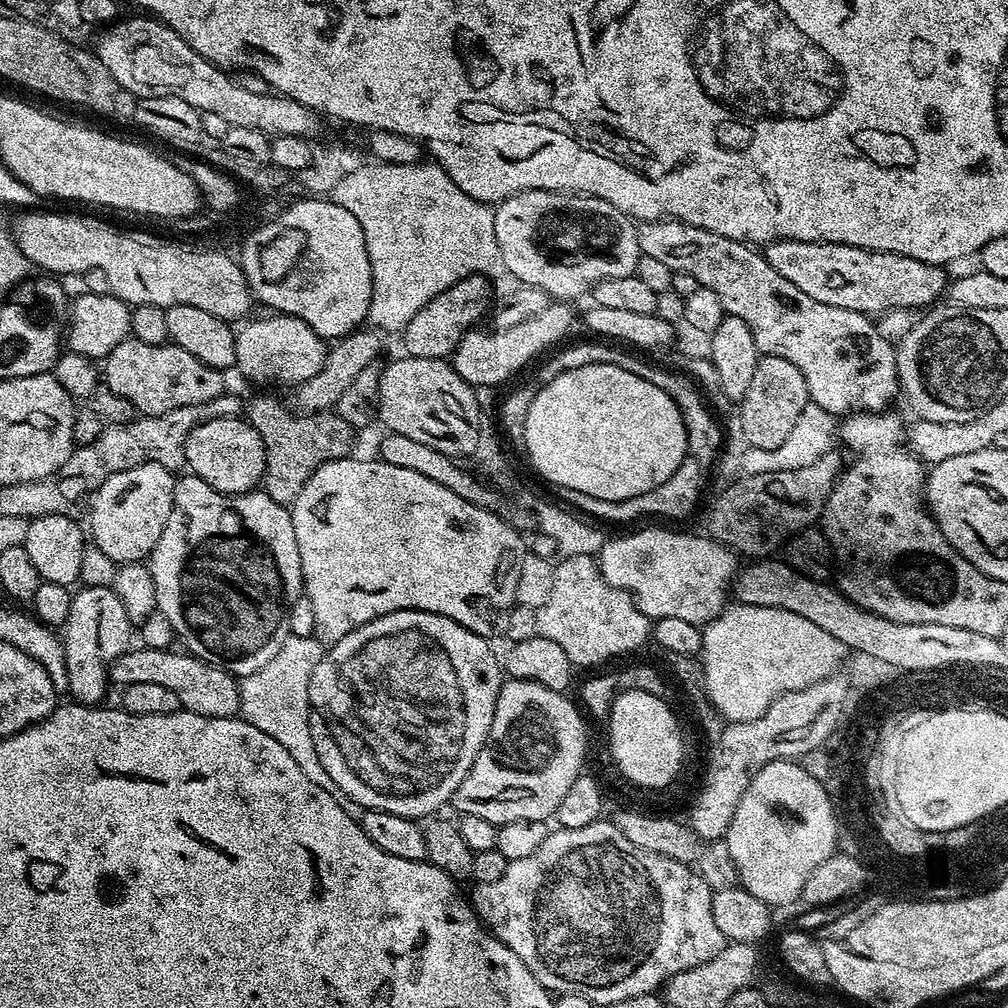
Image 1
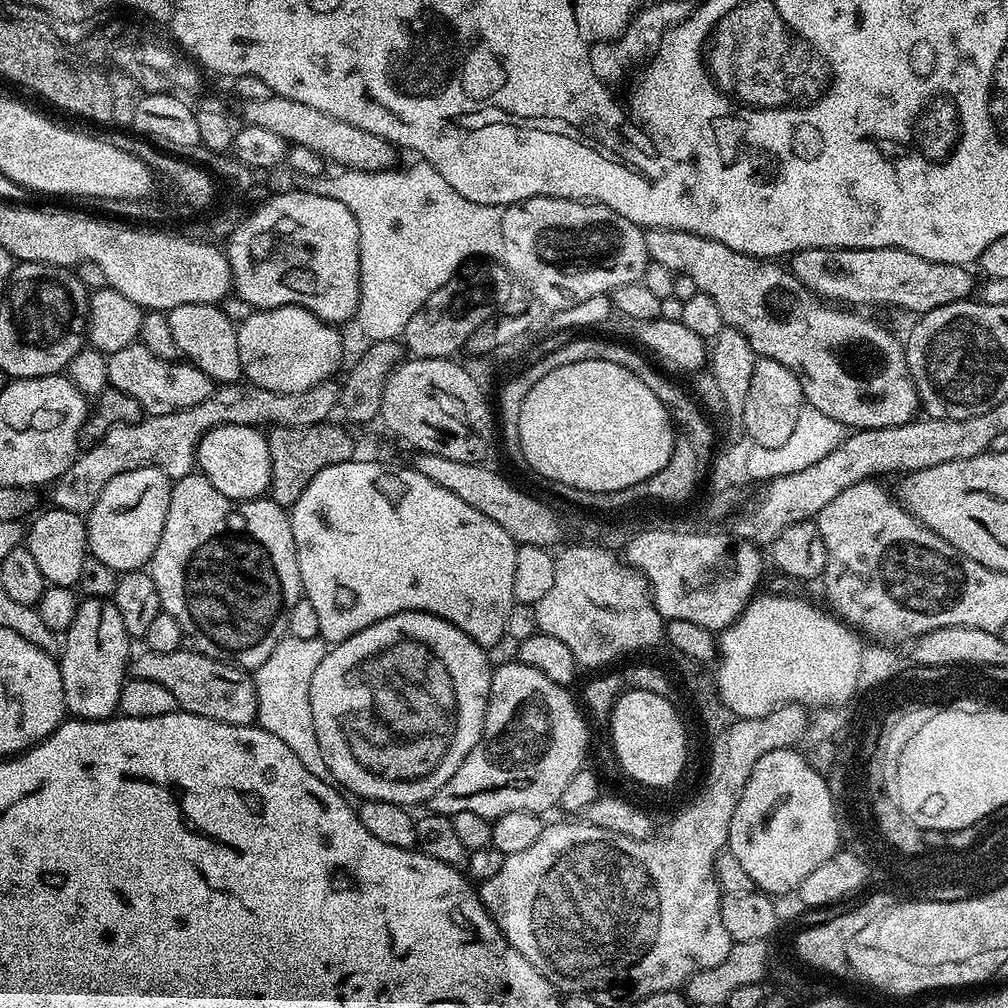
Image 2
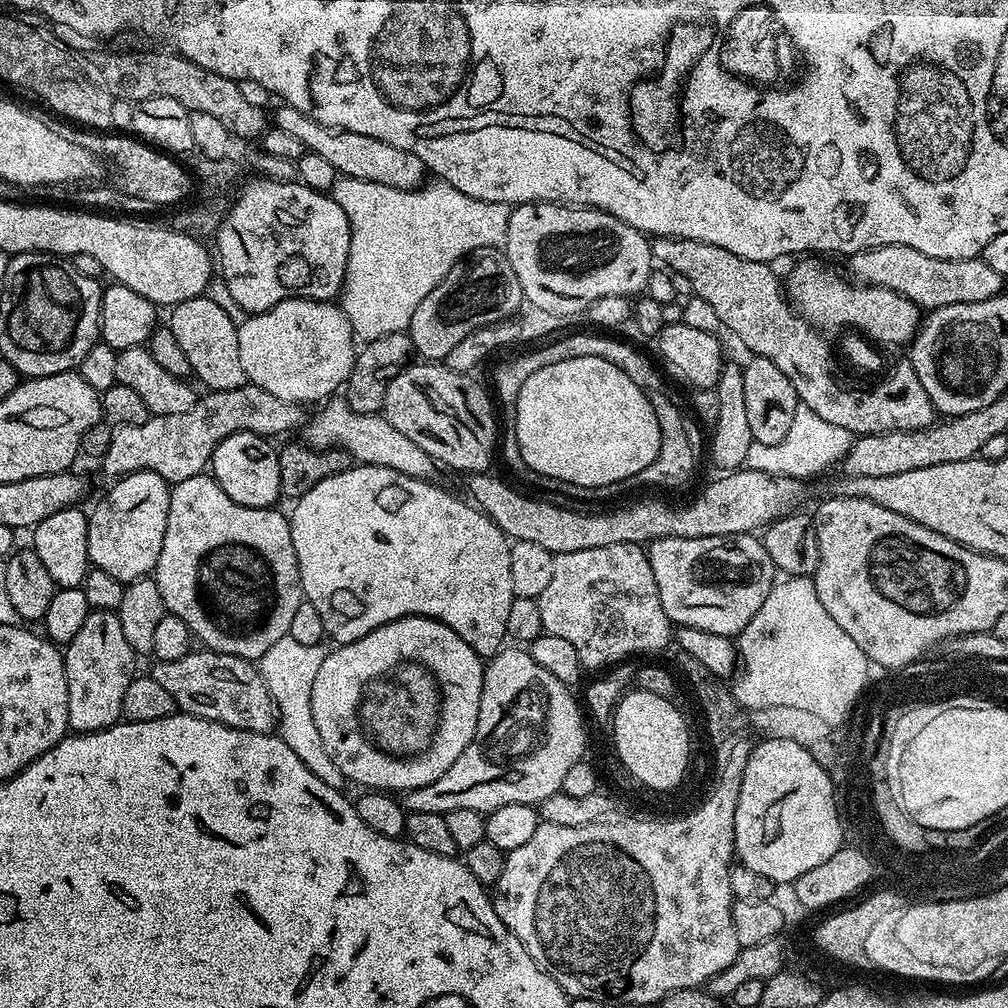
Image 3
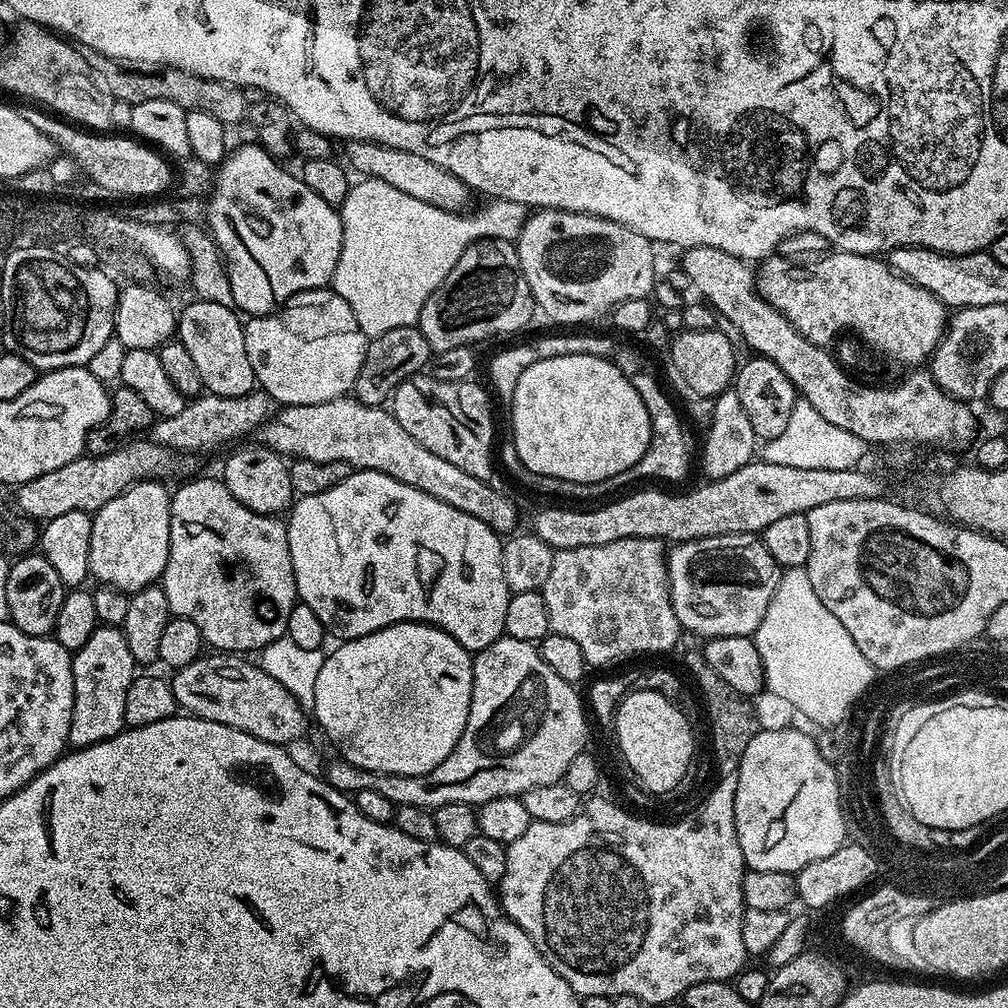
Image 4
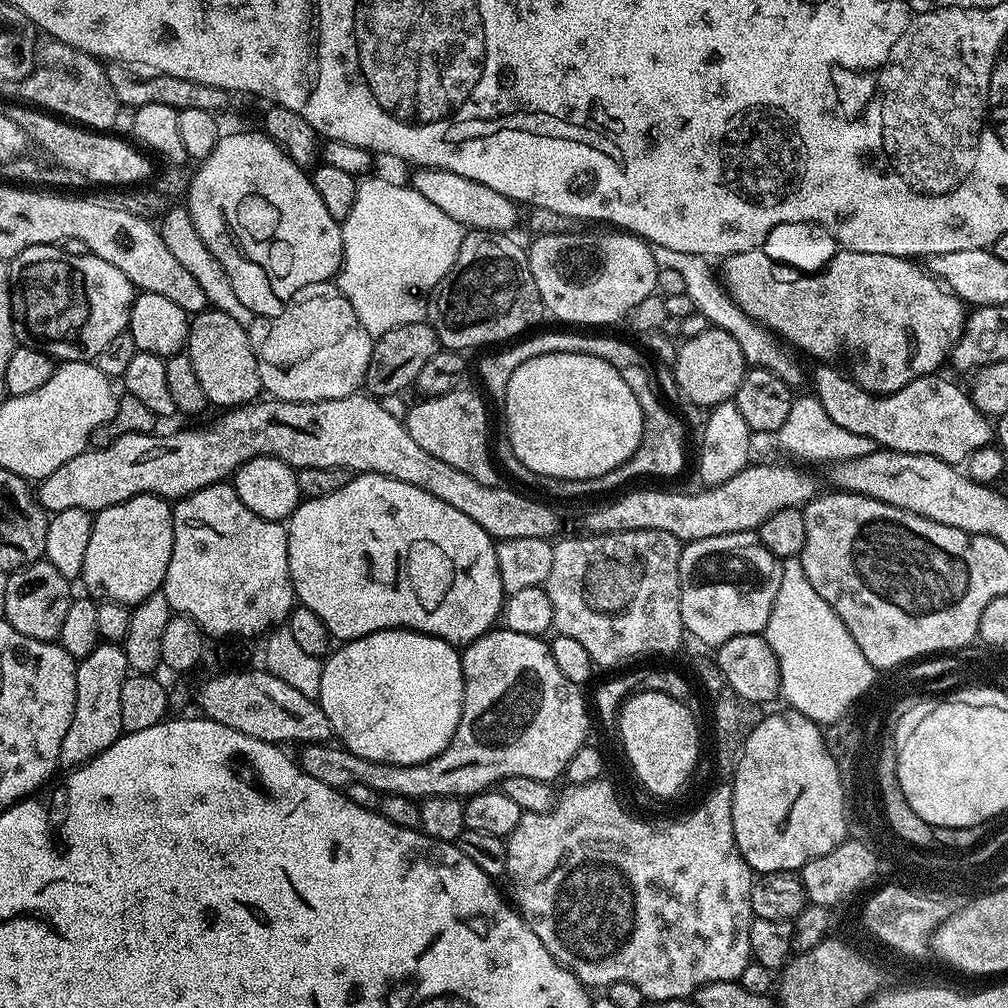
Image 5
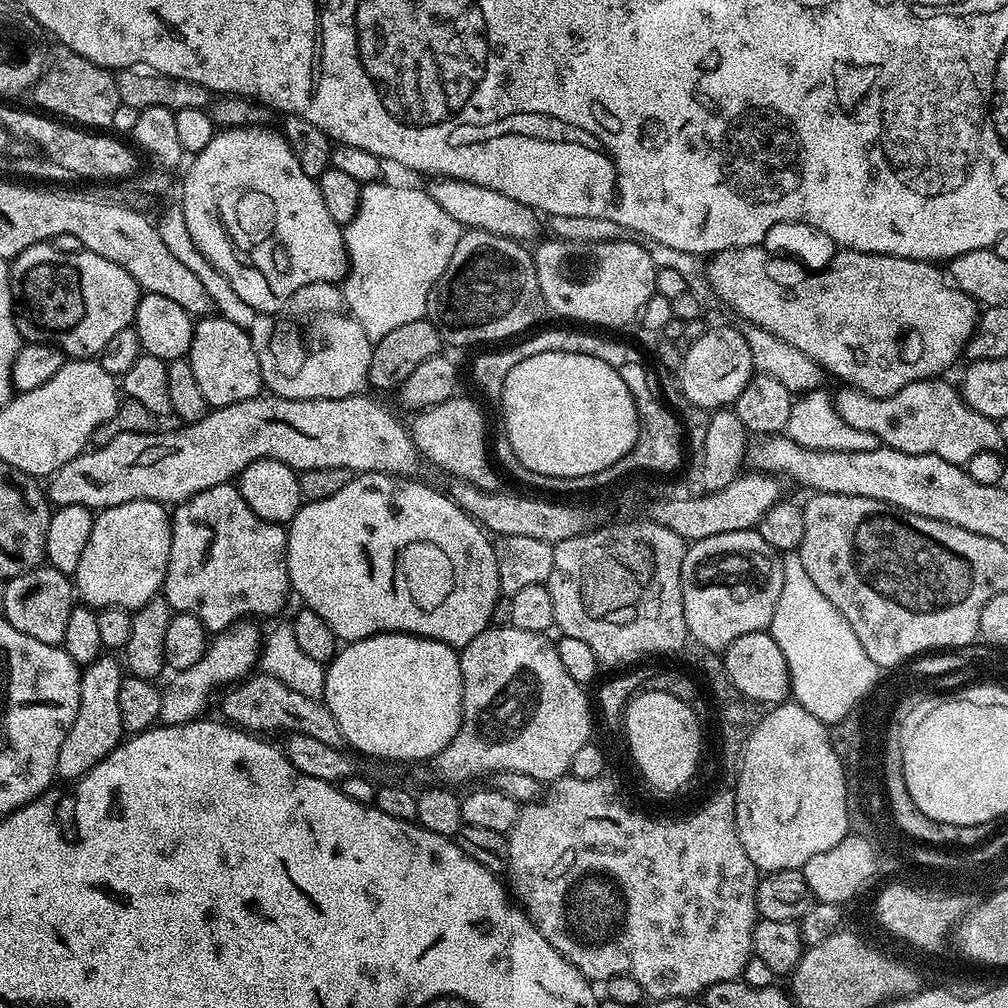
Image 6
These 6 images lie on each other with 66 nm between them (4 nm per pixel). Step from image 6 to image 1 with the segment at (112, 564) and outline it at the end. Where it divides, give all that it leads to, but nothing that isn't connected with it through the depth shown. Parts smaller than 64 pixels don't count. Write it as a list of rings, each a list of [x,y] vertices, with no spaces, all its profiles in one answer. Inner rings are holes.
[[[143,464],[130,470],[122,470],[92,493],[91,539],[116,565],[135,564],[151,557],[162,530],[166,530],[166,518],[172,509],[172,491],[176,485],[173,473],[160,464]]]

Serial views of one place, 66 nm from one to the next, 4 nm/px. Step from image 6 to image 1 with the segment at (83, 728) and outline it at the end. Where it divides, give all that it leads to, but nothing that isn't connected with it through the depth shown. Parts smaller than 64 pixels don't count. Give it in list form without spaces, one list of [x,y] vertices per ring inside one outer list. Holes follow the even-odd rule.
[[[81,587],[79,591],[70,602],[70,618],[62,625],[64,661],[68,671],[67,695],[75,703],[96,706],[110,689],[109,668],[133,643],[134,626],[126,618],[118,594],[111,588]]]

